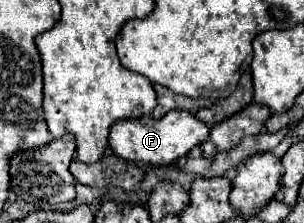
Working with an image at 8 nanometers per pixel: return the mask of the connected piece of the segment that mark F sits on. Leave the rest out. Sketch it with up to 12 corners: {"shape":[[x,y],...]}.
{"shape":[[172,109],[110,127],[132,163],[172,165],[206,141],[208,125]]}

